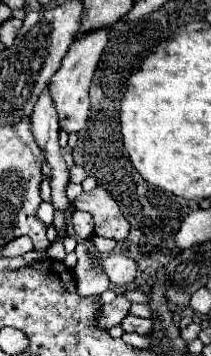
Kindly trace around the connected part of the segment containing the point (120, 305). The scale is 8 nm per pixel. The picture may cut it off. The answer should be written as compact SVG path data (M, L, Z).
M118 294L110 304L100 306L98 318L96 318L96 326L100 330L110 330L112 326L120 324L120 320L124 316L128 316L128 308L130 308L130 302L122 294Z

